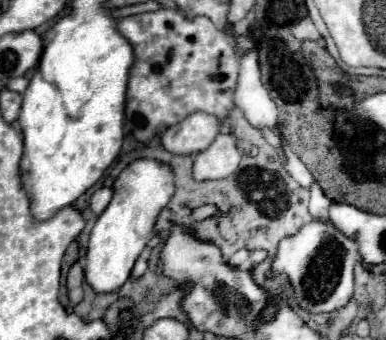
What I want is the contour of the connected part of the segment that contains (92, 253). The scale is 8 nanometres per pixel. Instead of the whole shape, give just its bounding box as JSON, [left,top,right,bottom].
[85,159,175,293]

